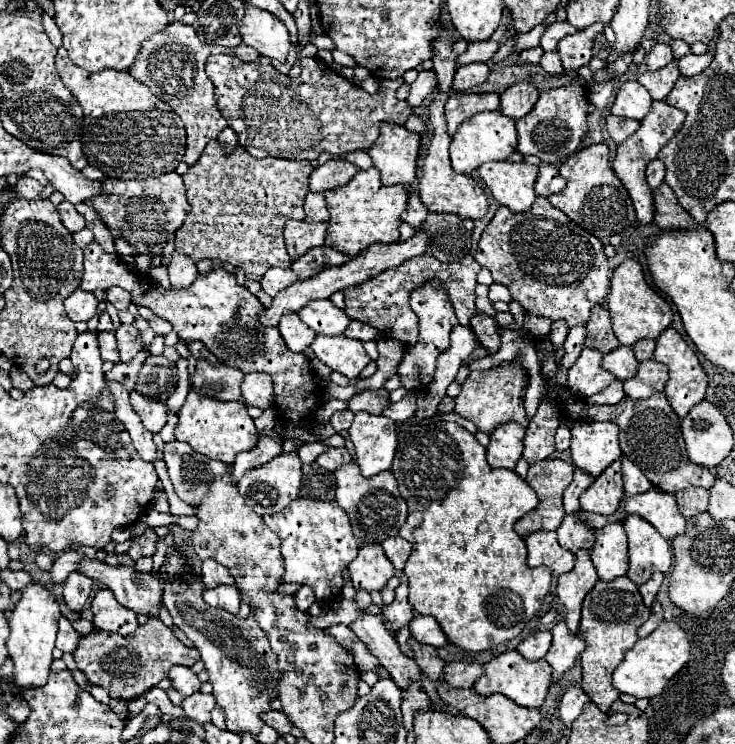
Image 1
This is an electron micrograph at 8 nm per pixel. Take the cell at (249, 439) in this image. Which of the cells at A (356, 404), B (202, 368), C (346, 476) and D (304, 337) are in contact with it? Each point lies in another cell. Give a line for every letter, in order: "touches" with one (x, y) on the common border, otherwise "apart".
A: apart
B: touches (214, 398)
C: apart
D: apart

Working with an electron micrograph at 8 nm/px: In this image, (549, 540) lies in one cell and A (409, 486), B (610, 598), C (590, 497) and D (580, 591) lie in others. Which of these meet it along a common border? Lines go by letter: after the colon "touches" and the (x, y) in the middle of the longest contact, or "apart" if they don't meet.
A: touches (528, 564)
B: apart
C: apart
D: touches (572, 568)

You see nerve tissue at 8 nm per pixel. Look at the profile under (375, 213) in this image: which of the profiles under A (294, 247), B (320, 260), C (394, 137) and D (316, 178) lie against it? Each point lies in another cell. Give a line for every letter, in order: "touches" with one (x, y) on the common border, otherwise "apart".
A: touches (326, 233)
B: touches (337, 251)
C: touches (386, 184)
D: touches (344, 184)

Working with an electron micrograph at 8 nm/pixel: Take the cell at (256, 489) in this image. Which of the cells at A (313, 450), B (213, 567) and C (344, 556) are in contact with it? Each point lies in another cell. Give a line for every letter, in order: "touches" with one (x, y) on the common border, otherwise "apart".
A: touches (300, 458)
B: apart
C: touches (281, 510)

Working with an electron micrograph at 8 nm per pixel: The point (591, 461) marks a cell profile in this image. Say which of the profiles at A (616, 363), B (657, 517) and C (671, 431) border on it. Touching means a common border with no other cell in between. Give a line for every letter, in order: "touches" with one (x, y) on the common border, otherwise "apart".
A: apart
B: apart
C: touches (606, 421)

